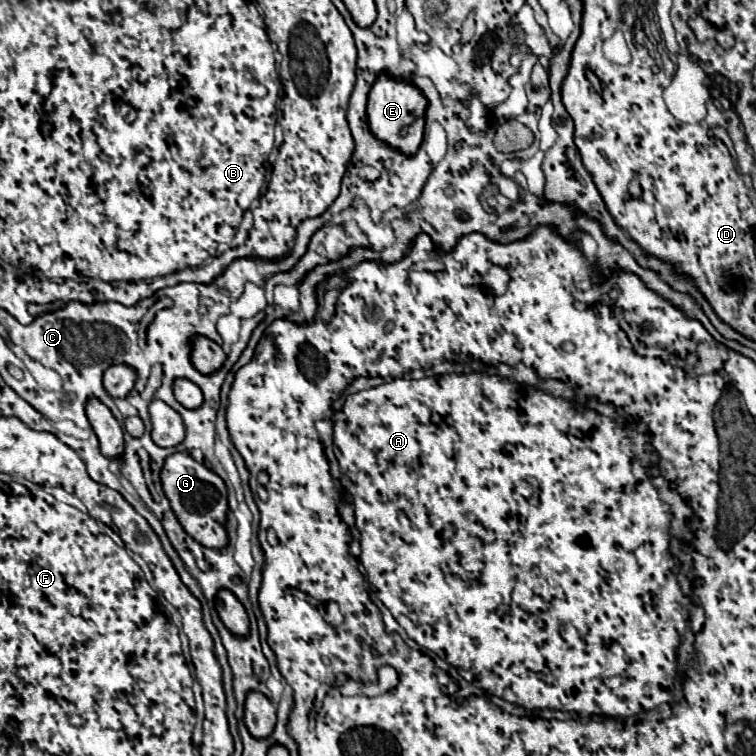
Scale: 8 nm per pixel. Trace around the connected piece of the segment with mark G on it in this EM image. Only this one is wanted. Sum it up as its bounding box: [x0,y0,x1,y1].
[161,453,227,549]

